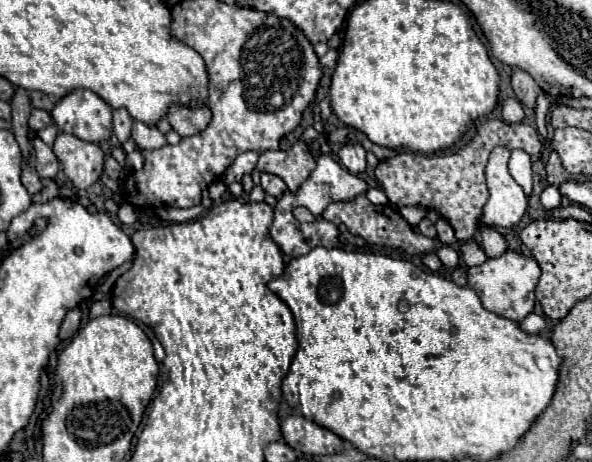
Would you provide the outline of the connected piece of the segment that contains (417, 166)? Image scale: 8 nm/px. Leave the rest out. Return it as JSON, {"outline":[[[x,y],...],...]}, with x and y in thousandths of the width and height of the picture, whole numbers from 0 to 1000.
{"outline":[[[829,255],[806,273],[806,290],[785,307],[772,329],[752,333],[708,333],[708,329],[677,329],[657,346],[647,346],[633,364],[633,385],[644,394],[657,437],[667,446],[715,446],[738,455],[769,498],[769,511],[785,524],[799,511],[806,481],[813,472],[816,446],[826,429],[819,403],[819,355],[829,333],[829,320],[883,320],[900,346],[907,346],[917,312],[904,277],[890,268],[856,268],[850,260]]]}

